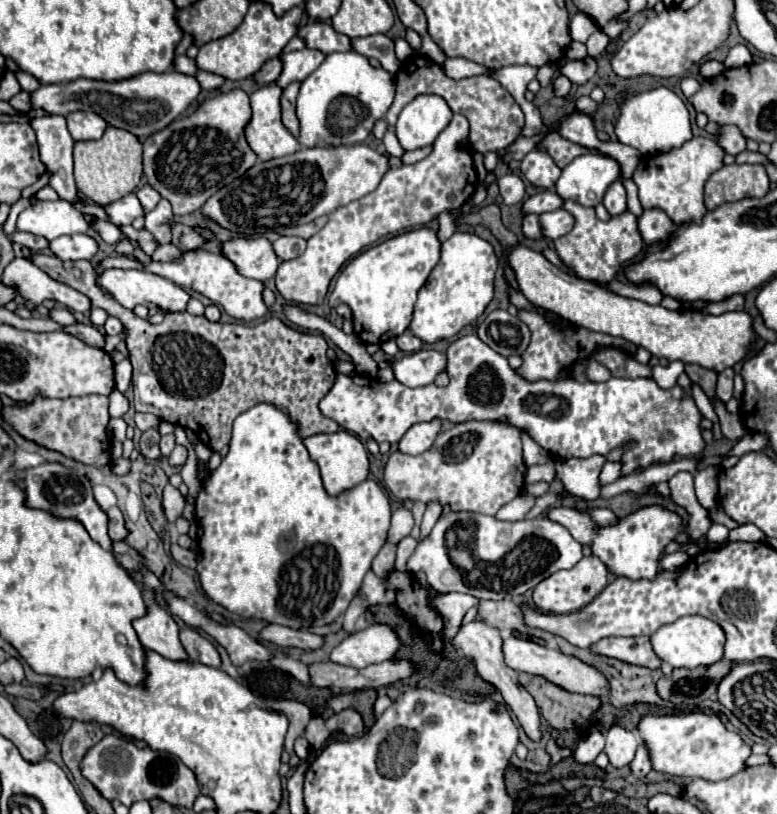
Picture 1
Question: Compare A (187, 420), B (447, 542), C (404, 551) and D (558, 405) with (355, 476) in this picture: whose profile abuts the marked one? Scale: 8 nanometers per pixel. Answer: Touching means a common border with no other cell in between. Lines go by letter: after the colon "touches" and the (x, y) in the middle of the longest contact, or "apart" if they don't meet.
A: touches (321, 433)
B: apart
C: apart
D: touches (353, 434)

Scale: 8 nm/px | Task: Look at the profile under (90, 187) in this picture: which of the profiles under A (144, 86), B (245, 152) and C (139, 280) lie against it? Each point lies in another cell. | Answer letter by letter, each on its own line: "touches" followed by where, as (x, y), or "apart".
A: touches (125, 130)
B: touches (141, 157)
C: apart

